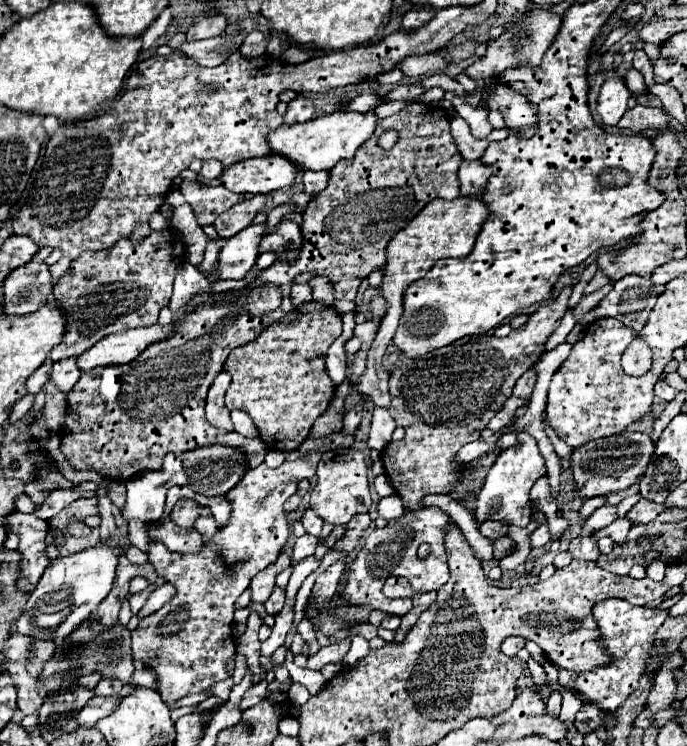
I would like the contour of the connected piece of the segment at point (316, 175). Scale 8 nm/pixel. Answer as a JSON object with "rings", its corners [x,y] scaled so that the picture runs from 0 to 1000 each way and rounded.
{"rings":[[[441,231],[441,249],[450,255],[450,260],[464,260],[476,249],[476,231]]]}

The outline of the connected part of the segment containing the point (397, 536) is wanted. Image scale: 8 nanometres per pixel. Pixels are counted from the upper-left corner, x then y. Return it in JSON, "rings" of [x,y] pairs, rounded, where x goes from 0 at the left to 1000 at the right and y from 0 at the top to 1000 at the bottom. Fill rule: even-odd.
{"rings":[[[619,678],[607,686],[590,686],[578,697],[566,697],[560,708],[546,708],[534,724],[525,740],[520,743],[514,759],[505,767],[502,775],[502,788],[499,799],[508,810],[523,810],[534,812],[537,818],[549,815],[563,823],[587,826],[598,818],[598,802],[587,804],[563,804],[555,796],[555,786],[560,775],[581,769],[595,777],[604,794],[624,794],[624,791],[639,791],[651,777],[654,777],[654,761],[651,761],[651,737],[648,737],[648,713],[654,705],[654,689],[645,686],[636,678]],[[622,727],[627,732],[627,740],[622,748],[607,745],[610,729]]]}

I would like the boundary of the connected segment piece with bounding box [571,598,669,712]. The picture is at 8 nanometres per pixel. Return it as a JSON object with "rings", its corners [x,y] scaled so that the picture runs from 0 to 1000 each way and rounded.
{"rings":[[[884,802],[869,807],[860,820],[869,834],[872,861],[884,871],[889,887],[866,898],[840,903],[831,912],[831,922],[852,938],[852,944],[869,946],[878,954],[889,954],[898,952],[901,944],[907,944],[918,928],[924,928],[924,920],[930,920],[930,909],[936,903],[936,887],[942,887],[945,882],[945,874],[953,861],[953,847],[974,826],[974,818],[918,812],[910,804]]]}

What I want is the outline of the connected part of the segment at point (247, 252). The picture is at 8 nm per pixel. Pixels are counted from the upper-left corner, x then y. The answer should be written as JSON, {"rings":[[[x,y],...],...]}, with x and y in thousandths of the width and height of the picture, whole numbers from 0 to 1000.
{"rings":[[[386,300],[377,303],[360,303],[339,319],[328,324],[328,330],[319,338],[316,351],[316,367],[319,375],[354,375],[357,367],[368,359],[374,340],[377,340],[377,324],[386,314]]]}

